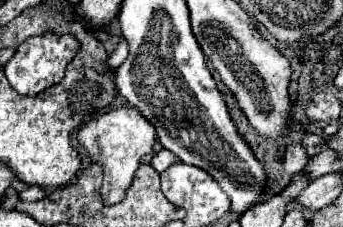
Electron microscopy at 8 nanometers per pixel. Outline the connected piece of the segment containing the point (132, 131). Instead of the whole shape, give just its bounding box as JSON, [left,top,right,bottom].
[78,107,156,203]

